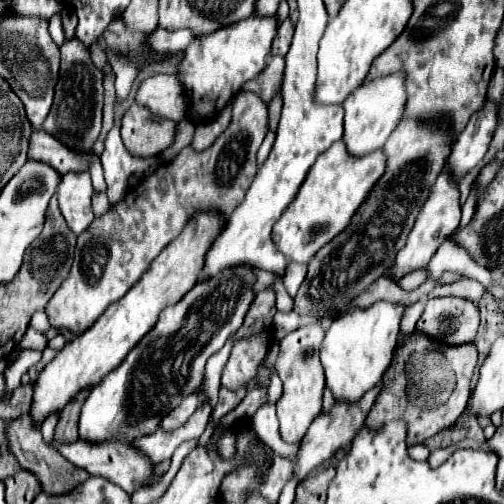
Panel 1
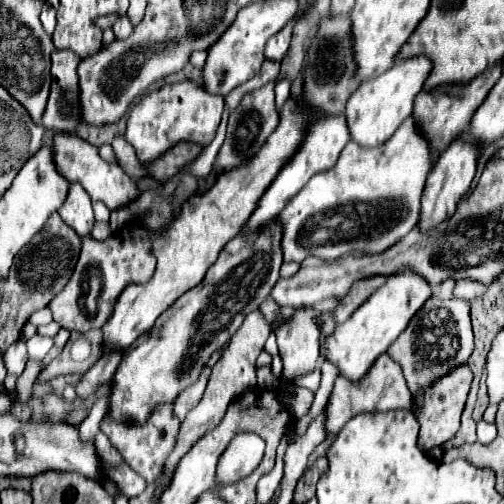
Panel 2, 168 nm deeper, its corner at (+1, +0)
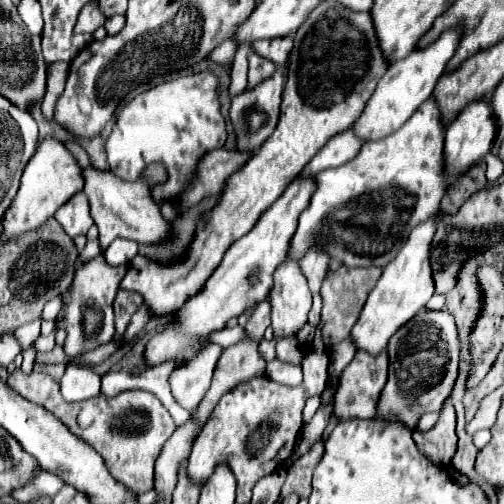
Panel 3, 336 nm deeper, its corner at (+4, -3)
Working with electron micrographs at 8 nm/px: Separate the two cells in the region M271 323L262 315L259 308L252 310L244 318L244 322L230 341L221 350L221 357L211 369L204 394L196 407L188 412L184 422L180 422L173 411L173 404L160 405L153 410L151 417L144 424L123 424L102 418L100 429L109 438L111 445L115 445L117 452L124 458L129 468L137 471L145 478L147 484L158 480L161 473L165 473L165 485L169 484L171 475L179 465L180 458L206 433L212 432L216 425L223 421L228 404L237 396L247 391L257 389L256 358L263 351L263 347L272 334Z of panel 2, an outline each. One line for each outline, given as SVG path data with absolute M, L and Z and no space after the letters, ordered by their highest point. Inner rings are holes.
M259 308L252 310L244 318L244 322L236 333L232 335L230 341L221 350L221 357L211 369L211 373L206 384L204 394L197 402L196 407L188 412L188 416L181 422L180 430L177 432L177 443L173 446L172 453L169 454L168 460L165 461L163 472L166 475L165 485L169 484L171 475L179 465L180 458L192 448L193 445L206 433L212 432L216 425L223 421L228 404L237 396L243 395L247 391L257 389L257 368L255 367L256 358L263 351L263 347L272 334L271 323L262 315Z
M167 404L157 406L144 424L123 424L123 422L112 421L111 418L102 418L100 429L109 438L111 445L115 445L125 464L145 478L147 484L151 484L158 480L161 473L164 473L163 467L169 454L172 453L173 446L177 443L180 425L181 422L173 411L173 404Z

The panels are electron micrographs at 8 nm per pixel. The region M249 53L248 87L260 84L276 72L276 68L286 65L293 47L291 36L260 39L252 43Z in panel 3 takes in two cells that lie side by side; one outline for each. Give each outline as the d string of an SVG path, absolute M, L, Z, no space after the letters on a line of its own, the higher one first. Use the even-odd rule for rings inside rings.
M282 36L280 38L260 39L252 43L252 51L257 55L271 60L278 67L288 63L288 57L293 47L291 36Z
M255 51L249 53L249 65L248 65L248 87L260 84L263 80L269 79L276 72L277 65L271 60L266 60L262 56L256 54Z

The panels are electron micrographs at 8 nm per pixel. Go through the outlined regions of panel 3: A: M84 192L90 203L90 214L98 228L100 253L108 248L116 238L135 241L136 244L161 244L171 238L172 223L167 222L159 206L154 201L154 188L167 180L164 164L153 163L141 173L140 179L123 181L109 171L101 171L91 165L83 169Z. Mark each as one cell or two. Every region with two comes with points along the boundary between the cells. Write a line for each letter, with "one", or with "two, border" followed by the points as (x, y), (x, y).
A: one

